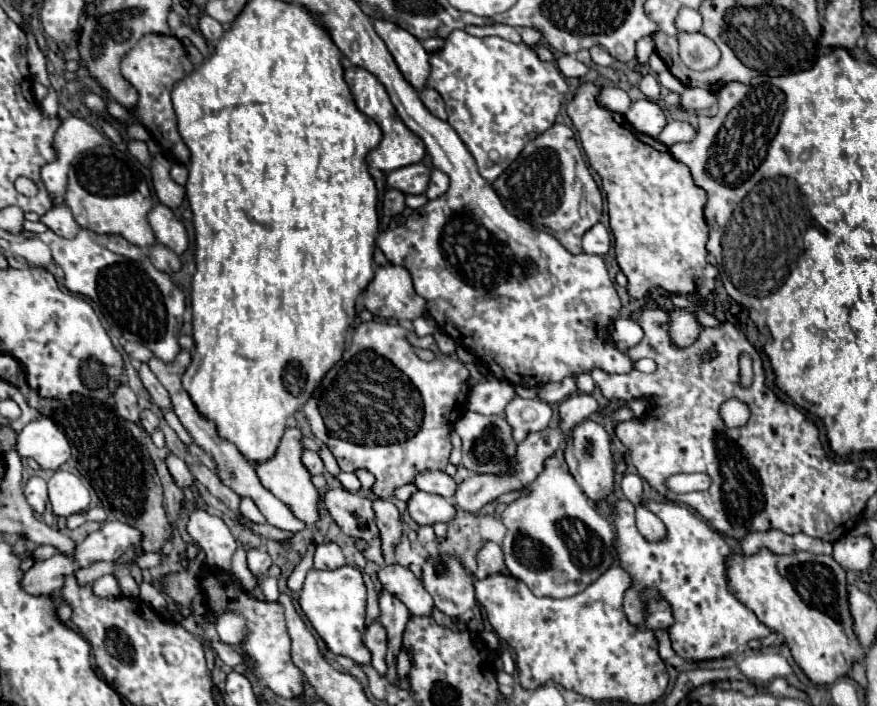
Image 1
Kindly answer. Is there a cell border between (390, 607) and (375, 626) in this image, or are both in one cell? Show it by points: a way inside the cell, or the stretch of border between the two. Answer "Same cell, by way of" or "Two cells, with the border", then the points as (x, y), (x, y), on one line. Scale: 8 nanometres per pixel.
Two cells, with the border (378, 617), (383, 626), (386, 626), (388, 636), (387, 653), (385, 656), (387, 673), (385, 677)

